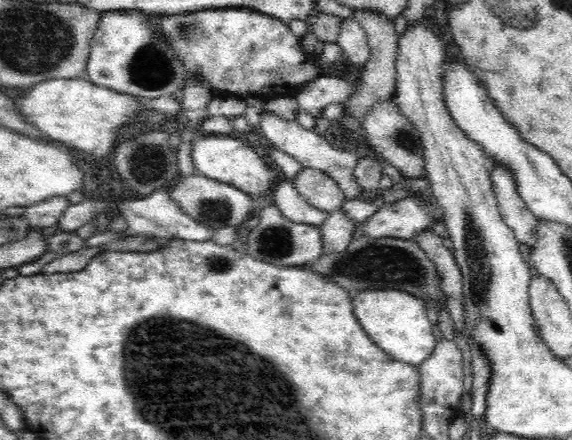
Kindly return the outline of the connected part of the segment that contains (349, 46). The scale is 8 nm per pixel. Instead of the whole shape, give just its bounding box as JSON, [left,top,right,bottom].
[336,18,371,69]

